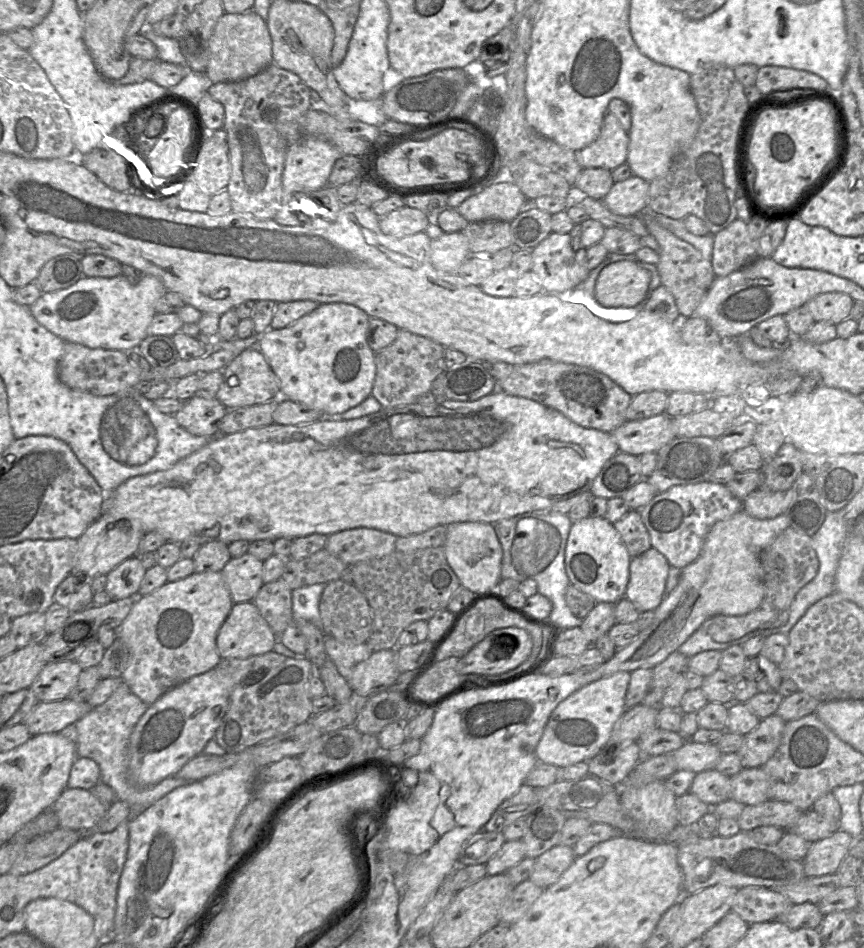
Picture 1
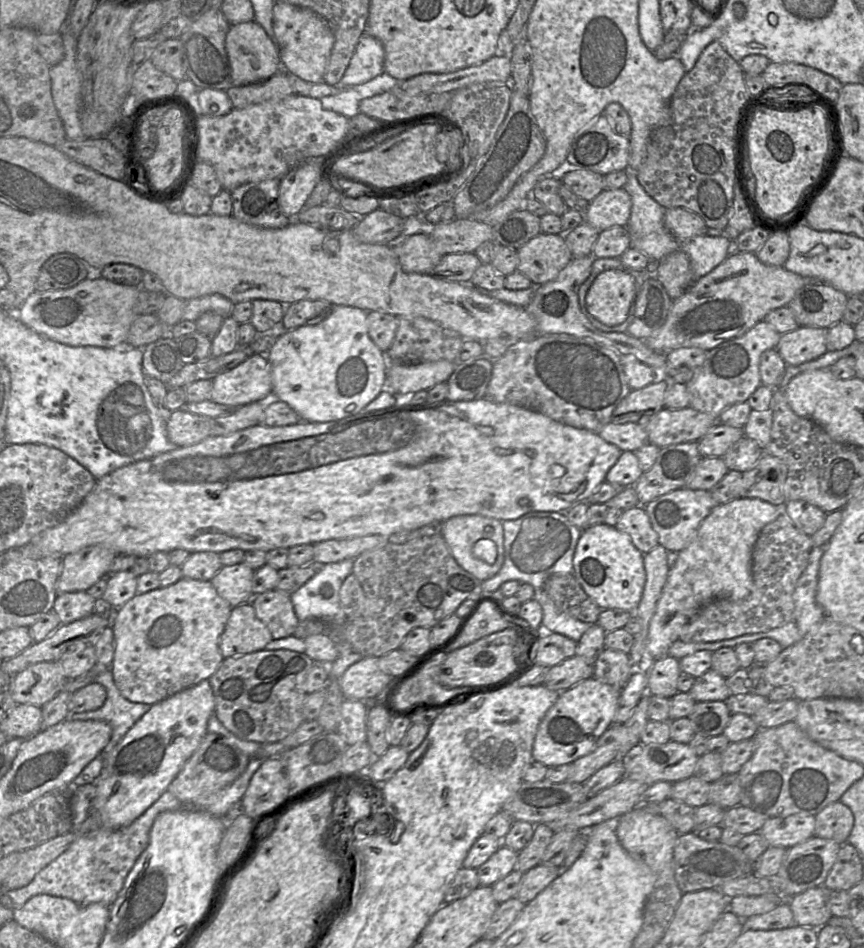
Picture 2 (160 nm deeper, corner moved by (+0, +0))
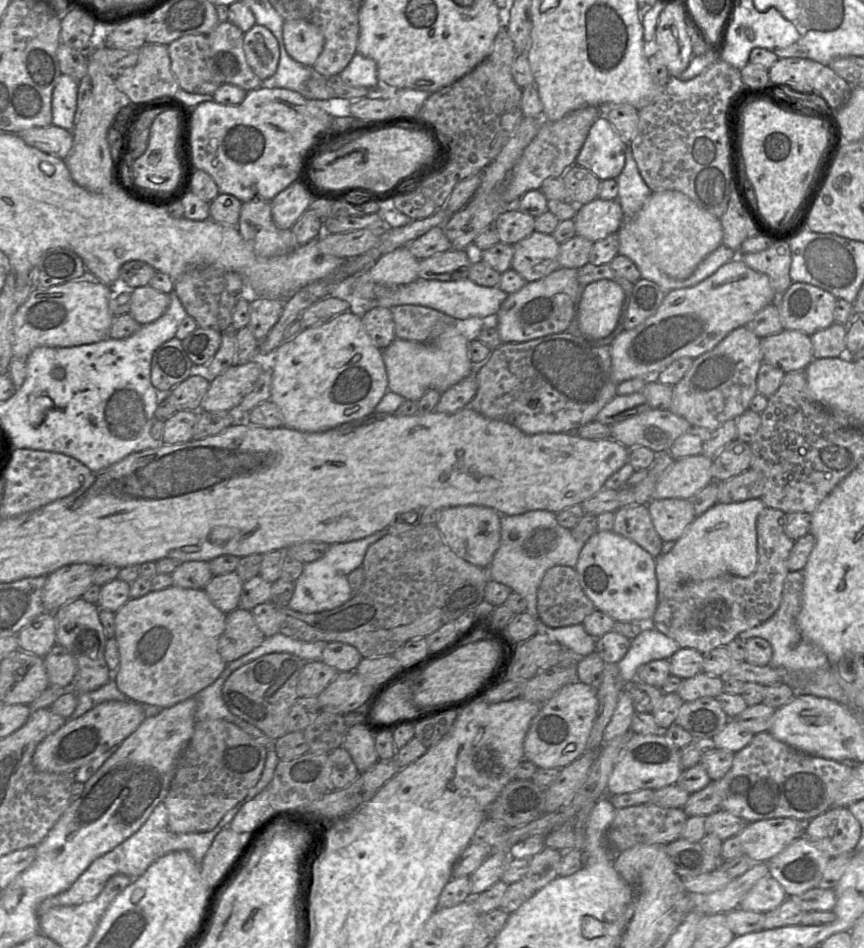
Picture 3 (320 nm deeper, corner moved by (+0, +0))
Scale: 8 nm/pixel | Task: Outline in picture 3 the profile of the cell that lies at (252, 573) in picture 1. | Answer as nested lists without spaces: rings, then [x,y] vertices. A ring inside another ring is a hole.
[[[233,571],[214,575],[203,589],[212,603],[219,610],[228,614],[240,606],[239,602],[244,582]]]

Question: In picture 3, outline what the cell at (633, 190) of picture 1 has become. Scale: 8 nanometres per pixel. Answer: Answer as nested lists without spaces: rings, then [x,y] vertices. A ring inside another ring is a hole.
[[[599,197],[577,206],[574,217],[576,234],[591,242],[617,233],[624,220],[624,214],[618,200],[604,200]]]

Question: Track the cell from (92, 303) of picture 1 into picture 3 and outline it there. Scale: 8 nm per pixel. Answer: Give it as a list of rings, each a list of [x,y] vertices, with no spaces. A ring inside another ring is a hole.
[[[69,281],[49,288],[34,288],[13,318],[12,353],[26,359],[37,347],[72,347],[110,338],[114,319],[109,309],[111,288],[101,282]]]

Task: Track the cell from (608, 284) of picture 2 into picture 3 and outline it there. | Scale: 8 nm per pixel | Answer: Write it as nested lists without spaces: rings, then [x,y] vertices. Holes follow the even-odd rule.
[[[608,279],[584,287],[577,306],[577,328],[587,340],[609,336],[617,326],[624,302],[622,287]]]

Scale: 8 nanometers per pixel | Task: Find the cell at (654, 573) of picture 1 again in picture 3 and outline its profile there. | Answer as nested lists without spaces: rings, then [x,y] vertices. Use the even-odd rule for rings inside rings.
[[[579,680],[566,684],[541,705],[532,719],[524,739],[524,758],[538,768],[566,767],[587,750],[597,711],[597,691],[593,687]]]

